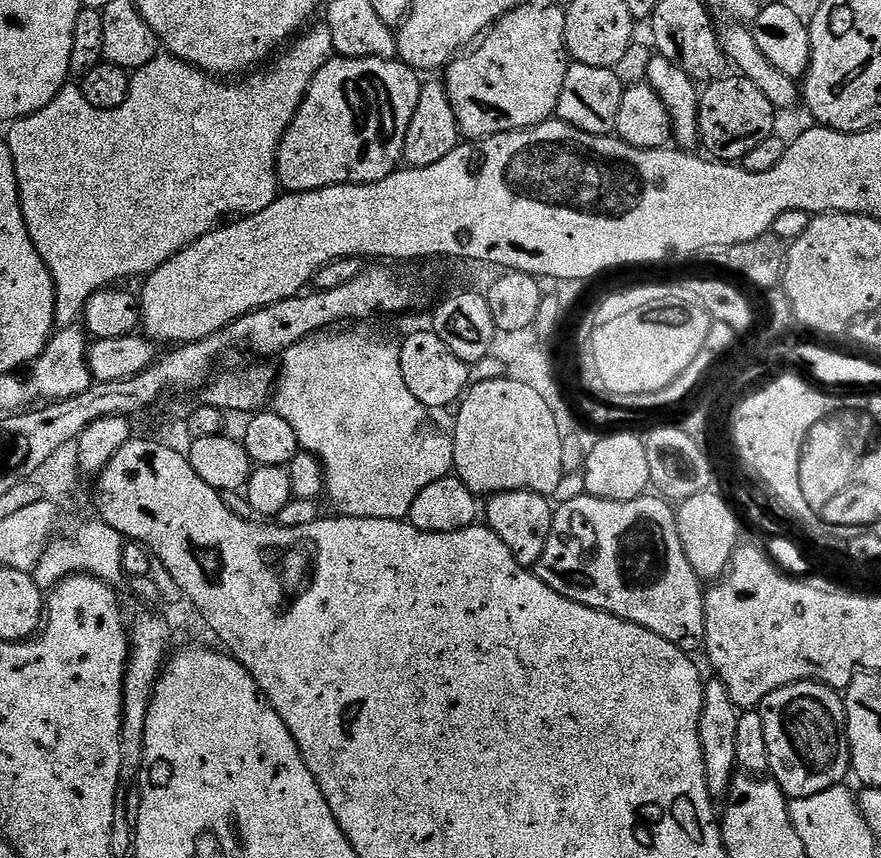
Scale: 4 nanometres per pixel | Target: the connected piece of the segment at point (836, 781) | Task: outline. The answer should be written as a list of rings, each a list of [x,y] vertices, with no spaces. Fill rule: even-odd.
[[[811,682],[779,688],[765,698],[760,717],[766,730],[768,772],[789,801],[795,802],[802,798],[810,798],[814,794],[822,794],[822,790],[830,790],[847,781],[844,779],[850,776],[848,730],[844,718],[844,701],[837,689]]]

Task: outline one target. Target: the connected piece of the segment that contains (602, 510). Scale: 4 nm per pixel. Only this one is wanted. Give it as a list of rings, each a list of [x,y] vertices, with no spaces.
[[[585,494],[559,505],[552,518],[546,550],[542,550],[542,558],[534,571],[550,590],[579,604],[634,622],[689,654],[703,645],[705,589],[686,558],[686,550],[682,550],[673,505],[659,495],[645,494],[637,500],[603,500]]]

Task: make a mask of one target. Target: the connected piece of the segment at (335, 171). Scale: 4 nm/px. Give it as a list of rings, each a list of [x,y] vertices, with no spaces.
[[[333,55],[314,74],[296,117],[290,122],[276,155],[276,178],[285,193],[313,192],[339,184],[377,184],[401,167],[410,118],[418,106],[421,77],[399,59]]]

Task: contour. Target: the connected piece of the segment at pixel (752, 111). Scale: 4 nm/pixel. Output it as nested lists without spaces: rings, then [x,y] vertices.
[[[732,74],[711,81],[705,88],[699,104],[699,141],[713,159],[725,163],[741,161],[759,142],[773,135],[776,109],[754,82]]]

